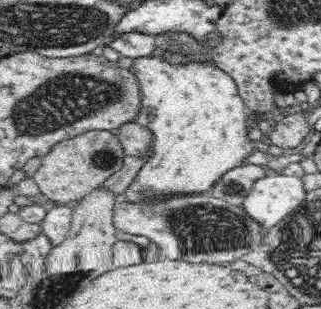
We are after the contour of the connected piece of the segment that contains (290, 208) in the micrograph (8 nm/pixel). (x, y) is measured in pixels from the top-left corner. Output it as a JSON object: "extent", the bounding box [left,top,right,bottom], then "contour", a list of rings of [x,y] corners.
{"extent":[242,172,305,229],"contour":[[[275,172],[254,181],[242,207],[267,229],[294,212],[305,196],[301,179]]]}

